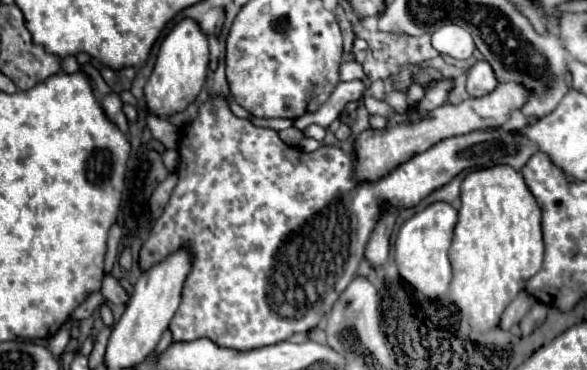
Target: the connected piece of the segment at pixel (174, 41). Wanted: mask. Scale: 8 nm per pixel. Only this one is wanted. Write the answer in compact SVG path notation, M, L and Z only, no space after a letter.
M192 18L180 20L162 40L154 72L144 86L144 96L150 112L156 116L170 116L182 112L190 102L194 102L206 82L208 54L208 38L200 26Z

